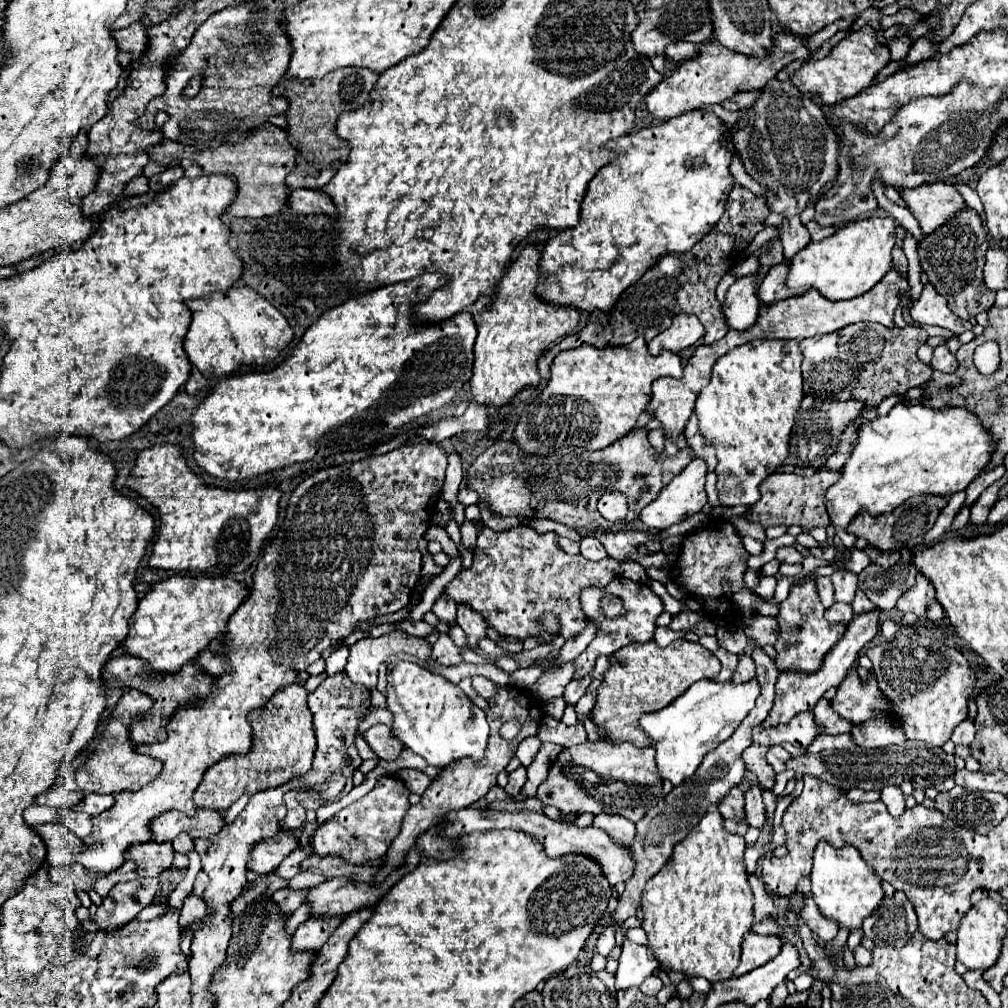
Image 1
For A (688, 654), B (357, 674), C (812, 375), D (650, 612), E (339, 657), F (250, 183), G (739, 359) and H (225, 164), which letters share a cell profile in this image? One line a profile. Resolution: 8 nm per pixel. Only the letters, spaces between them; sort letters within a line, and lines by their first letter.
A
B
C
D
E
F H
G

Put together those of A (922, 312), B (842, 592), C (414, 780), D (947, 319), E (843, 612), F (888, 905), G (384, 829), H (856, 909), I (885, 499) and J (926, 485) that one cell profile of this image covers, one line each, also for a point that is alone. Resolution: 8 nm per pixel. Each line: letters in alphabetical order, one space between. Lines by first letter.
A D
B
C
E
F
G
H
I J

